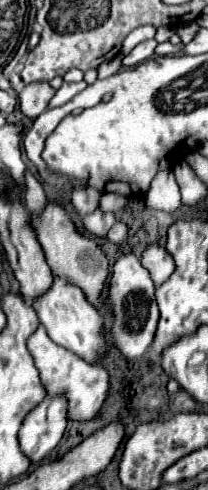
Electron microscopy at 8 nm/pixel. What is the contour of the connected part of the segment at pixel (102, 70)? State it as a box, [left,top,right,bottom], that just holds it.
[97,57,121,79]

